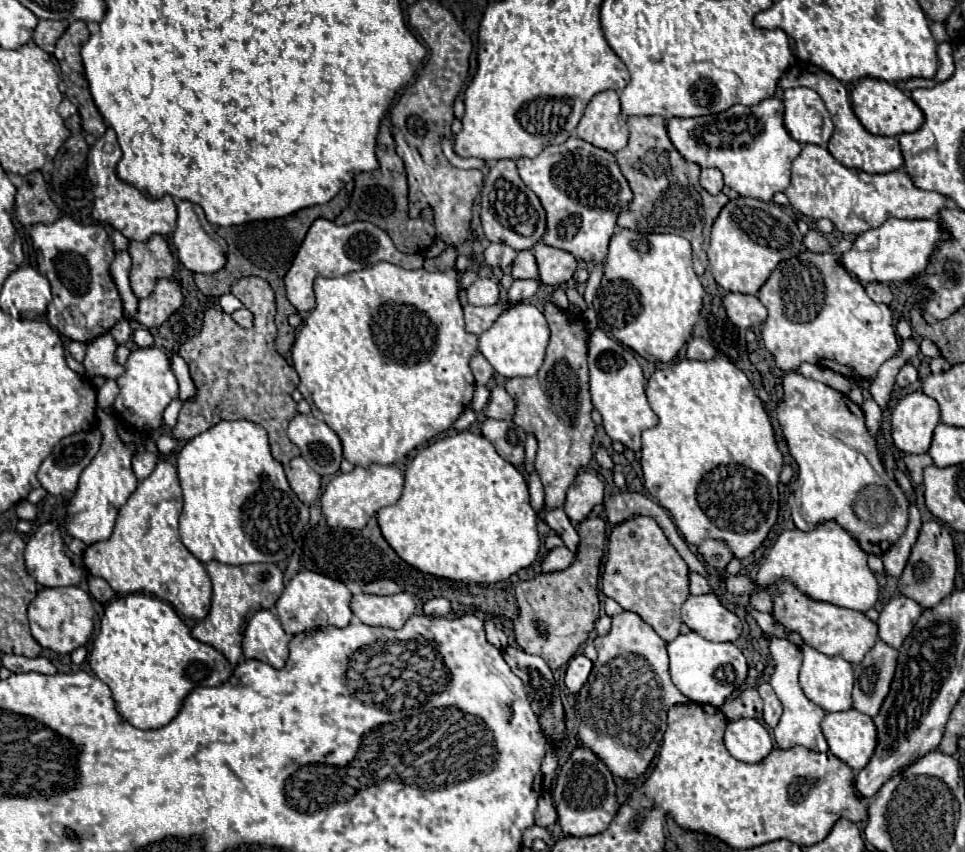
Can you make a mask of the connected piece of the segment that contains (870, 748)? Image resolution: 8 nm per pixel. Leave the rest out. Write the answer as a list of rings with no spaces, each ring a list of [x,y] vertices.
[[[851,708],[845,712],[829,712],[821,724],[829,744],[829,752],[847,762],[855,772],[867,766],[871,752],[875,752],[875,724],[873,718]]]

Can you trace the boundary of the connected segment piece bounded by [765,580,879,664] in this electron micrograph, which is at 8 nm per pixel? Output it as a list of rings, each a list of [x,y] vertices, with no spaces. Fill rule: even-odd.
[[[779,580],[775,588],[765,588],[773,600],[773,618],[781,622],[787,630],[797,632],[805,644],[813,646],[815,650],[827,654],[827,656],[843,656],[851,664],[859,664],[865,654],[873,648],[877,642],[877,624],[871,622],[863,612],[841,608],[827,602],[811,600],[811,596],[803,596],[791,580]]]

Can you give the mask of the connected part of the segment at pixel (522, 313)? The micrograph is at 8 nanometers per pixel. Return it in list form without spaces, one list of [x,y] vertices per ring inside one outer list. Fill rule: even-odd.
[[[519,302],[505,308],[493,326],[479,336],[479,352],[489,360],[489,364],[505,378],[515,376],[535,376],[543,364],[545,348],[549,342],[547,320],[537,306],[531,302]]]

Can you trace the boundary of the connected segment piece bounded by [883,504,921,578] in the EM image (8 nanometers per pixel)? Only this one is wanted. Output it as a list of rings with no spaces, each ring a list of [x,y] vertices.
[[[909,504],[909,526],[905,530],[905,534],[883,554],[883,566],[885,566],[885,574],[899,578],[903,574],[903,568],[907,564],[909,552],[917,540],[921,528],[921,516],[919,510],[915,508],[915,504]]]

